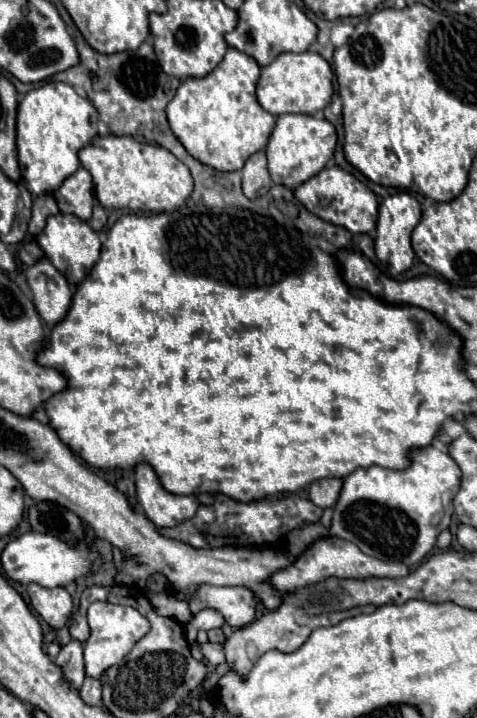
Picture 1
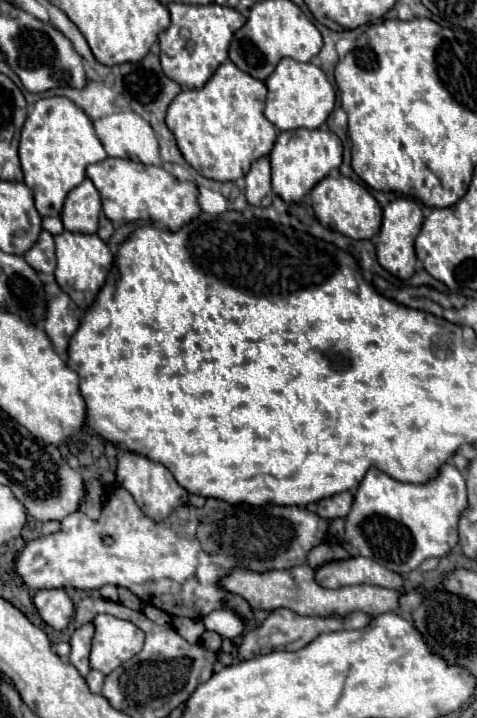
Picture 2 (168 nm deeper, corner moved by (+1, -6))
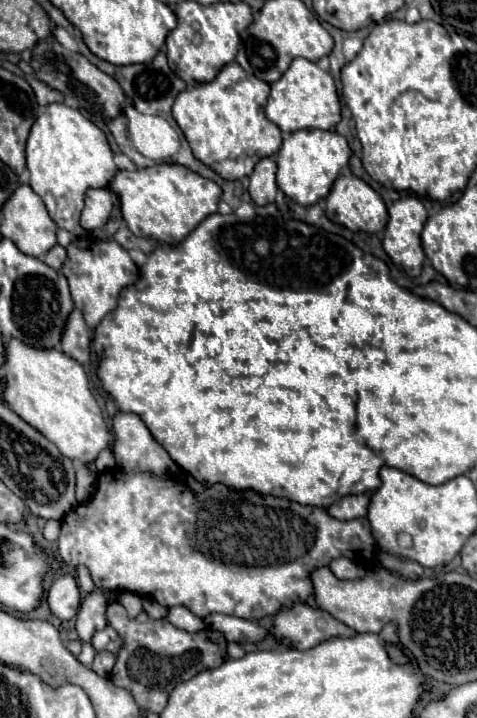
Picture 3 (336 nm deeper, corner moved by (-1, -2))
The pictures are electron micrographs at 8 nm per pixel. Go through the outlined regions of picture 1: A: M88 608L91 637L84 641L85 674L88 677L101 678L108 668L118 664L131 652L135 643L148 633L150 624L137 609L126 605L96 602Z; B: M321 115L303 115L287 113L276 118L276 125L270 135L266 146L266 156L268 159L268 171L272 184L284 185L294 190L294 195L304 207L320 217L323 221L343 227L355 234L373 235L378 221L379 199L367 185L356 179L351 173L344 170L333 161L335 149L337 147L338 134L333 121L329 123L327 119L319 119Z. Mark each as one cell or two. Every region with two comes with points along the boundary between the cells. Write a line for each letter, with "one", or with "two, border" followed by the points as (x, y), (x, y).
A: one
B: two, border (329, 164), (302, 182), (294, 190)

